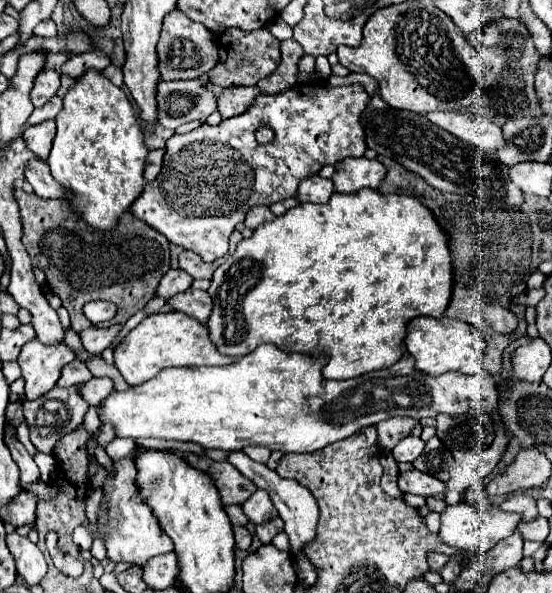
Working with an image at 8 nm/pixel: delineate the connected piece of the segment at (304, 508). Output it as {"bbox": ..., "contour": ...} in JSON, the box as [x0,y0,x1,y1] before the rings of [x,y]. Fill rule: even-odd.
{"bbox":[227,451,319,555],"contour":[[[231,451],[227,455],[227,461],[231,465],[235,465],[247,479],[251,479],[259,489],[265,489],[269,493],[271,501],[275,503],[275,507],[279,511],[279,517],[285,521],[285,533],[291,539],[291,551],[295,555],[301,553],[301,547],[305,543],[309,543],[309,541],[315,539],[315,527],[317,527],[317,519],[319,519],[319,507],[317,507],[317,501],[313,499],[313,495],[303,485],[299,485],[295,479],[283,479],[283,477],[279,477],[267,465],[249,459],[243,451]]]}

